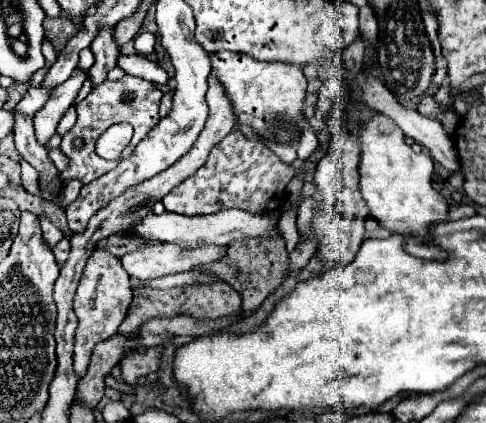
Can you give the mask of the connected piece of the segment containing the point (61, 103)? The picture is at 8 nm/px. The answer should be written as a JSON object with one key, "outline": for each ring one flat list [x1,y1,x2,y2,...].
{"outline":[[81,68,73,70,71,78,61,86,57,86,57,90,53,90,53,98,49,98,49,102,33,116,35,136,39,144,45,146,45,142,56,133,60,119,77,98,85,80,87,80,85,70]]}

